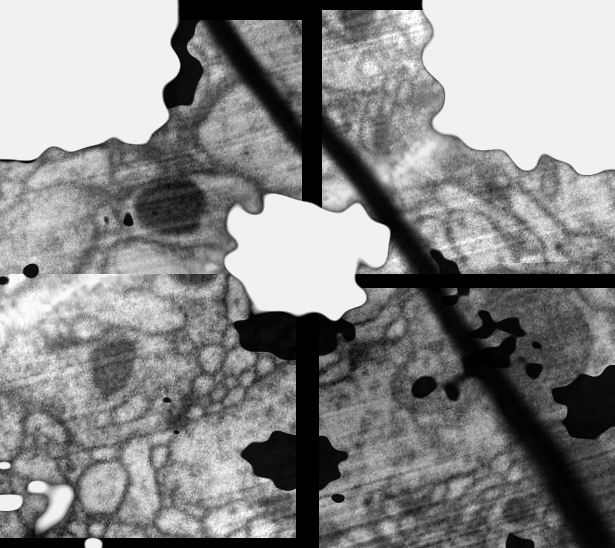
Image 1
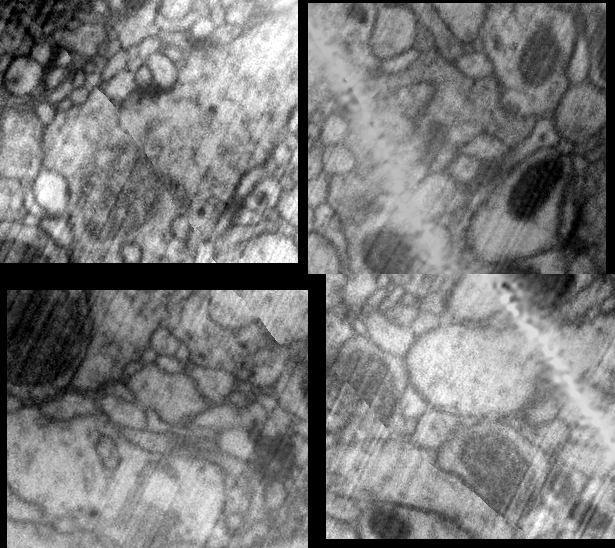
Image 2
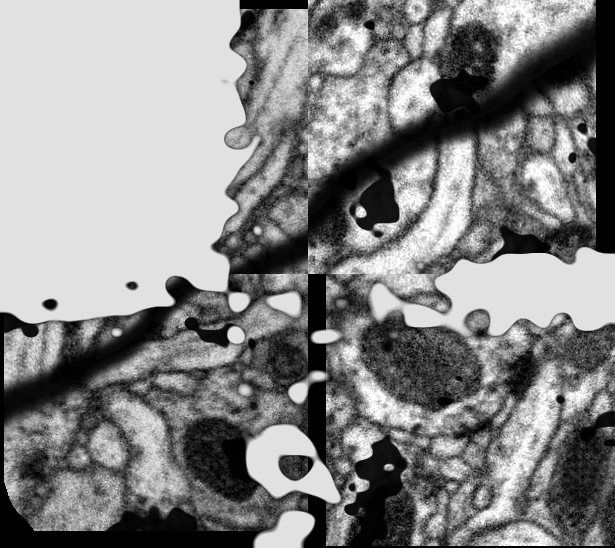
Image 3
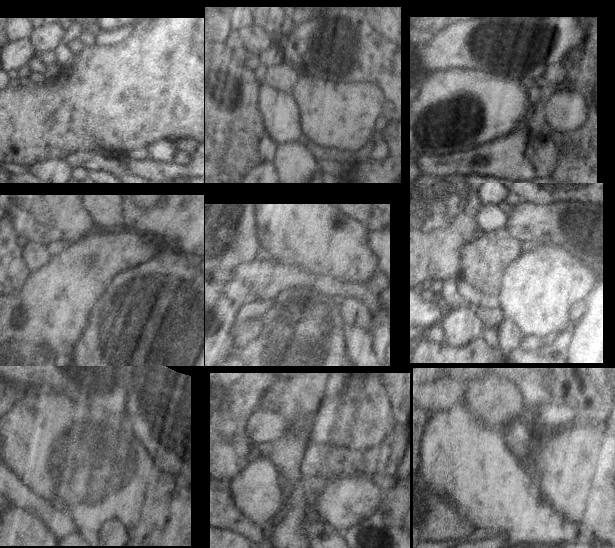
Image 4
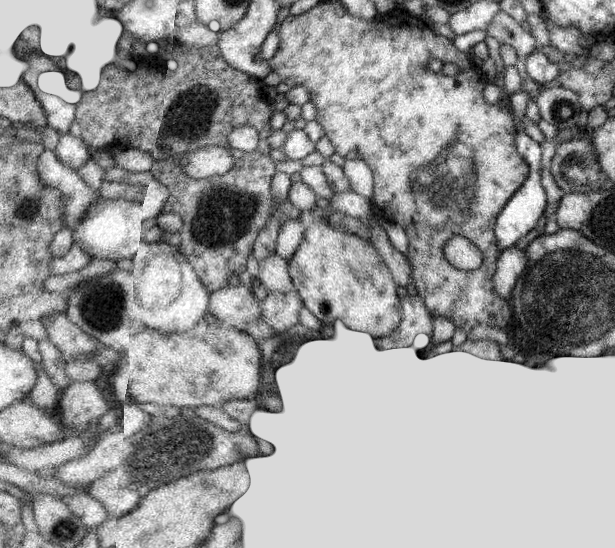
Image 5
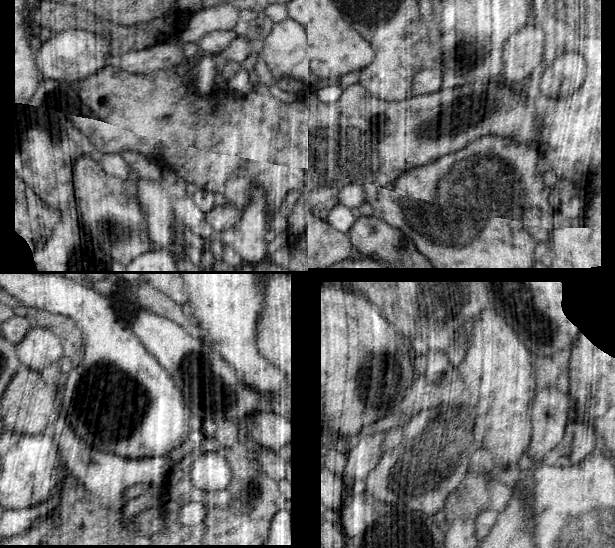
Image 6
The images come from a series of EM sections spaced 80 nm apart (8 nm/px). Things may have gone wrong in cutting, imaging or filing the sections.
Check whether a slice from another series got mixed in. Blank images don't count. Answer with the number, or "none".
3

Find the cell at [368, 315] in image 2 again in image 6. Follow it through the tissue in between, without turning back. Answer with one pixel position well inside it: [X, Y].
[364, 456]

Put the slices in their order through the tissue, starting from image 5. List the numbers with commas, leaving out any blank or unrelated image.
5, 1, 2, 4, 6

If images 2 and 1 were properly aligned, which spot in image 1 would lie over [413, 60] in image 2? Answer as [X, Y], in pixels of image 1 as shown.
[103, 448]

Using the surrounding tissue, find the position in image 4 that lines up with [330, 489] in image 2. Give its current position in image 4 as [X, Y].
[368, 236]

